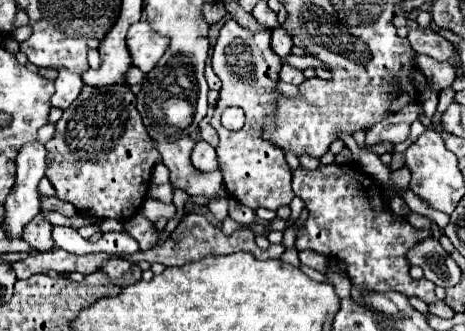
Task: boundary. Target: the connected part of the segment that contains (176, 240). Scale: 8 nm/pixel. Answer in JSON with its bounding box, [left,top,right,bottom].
[127,214,285,266]

